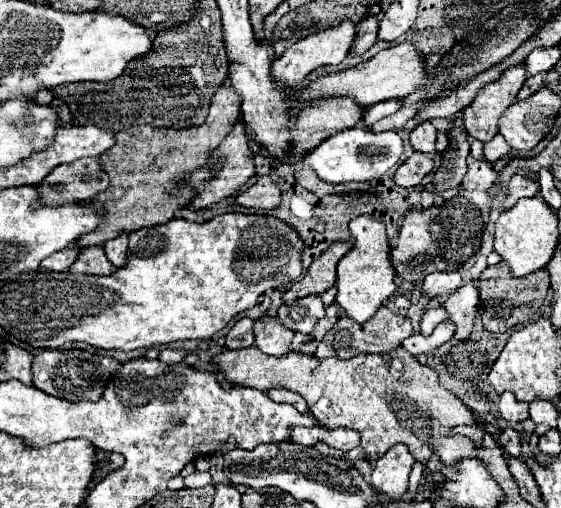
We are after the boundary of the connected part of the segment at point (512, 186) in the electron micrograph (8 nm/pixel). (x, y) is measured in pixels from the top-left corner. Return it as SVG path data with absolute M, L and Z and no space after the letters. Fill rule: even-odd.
M516 174L510 184L508 184L508 196L506 196L506 208L512 208L520 198L528 198L528 196L536 196L540 194L540 184L538 184L538 176L534 176L536 182L528 180L522 174Z

